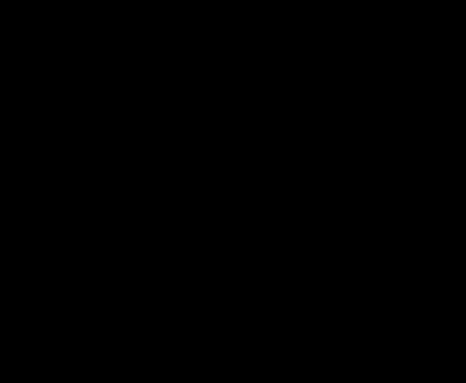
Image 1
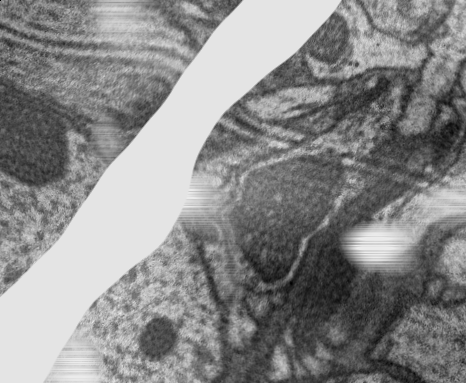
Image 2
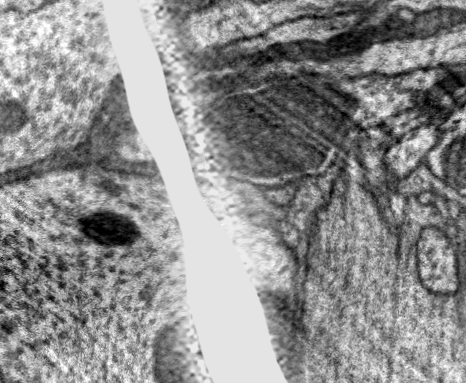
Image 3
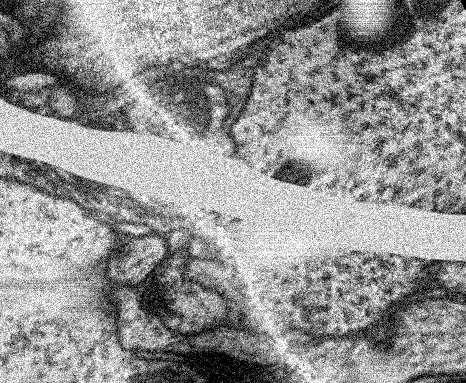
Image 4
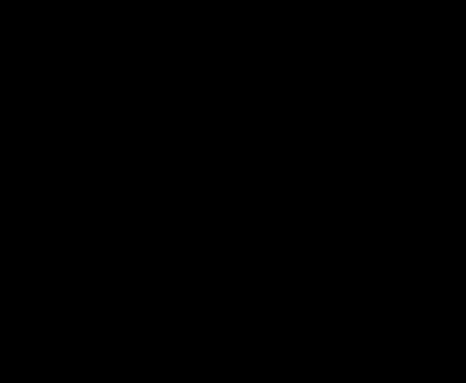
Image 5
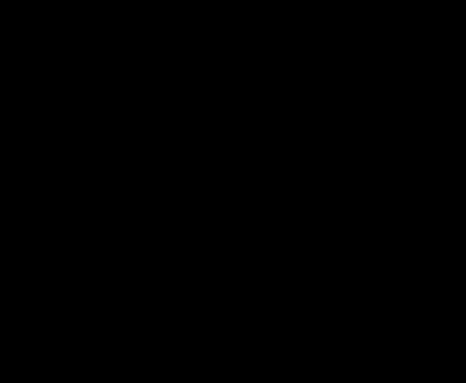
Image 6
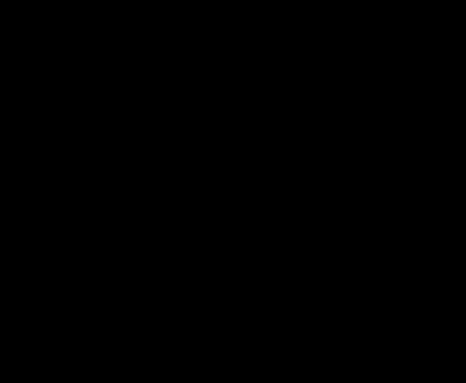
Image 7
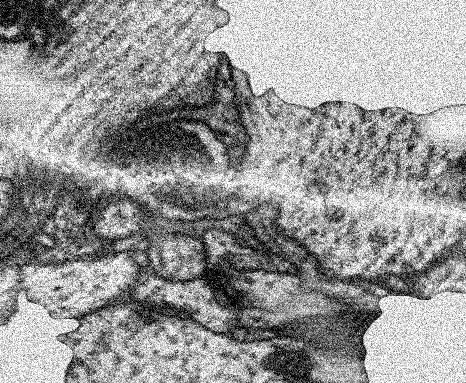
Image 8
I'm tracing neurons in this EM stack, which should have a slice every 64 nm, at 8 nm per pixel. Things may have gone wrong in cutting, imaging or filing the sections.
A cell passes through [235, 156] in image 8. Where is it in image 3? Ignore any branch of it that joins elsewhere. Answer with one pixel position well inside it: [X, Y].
[280, 196]

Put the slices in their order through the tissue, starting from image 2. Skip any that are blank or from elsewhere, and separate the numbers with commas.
2, 3, 8, 4

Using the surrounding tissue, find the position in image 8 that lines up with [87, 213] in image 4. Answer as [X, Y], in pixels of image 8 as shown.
[121, 246]

